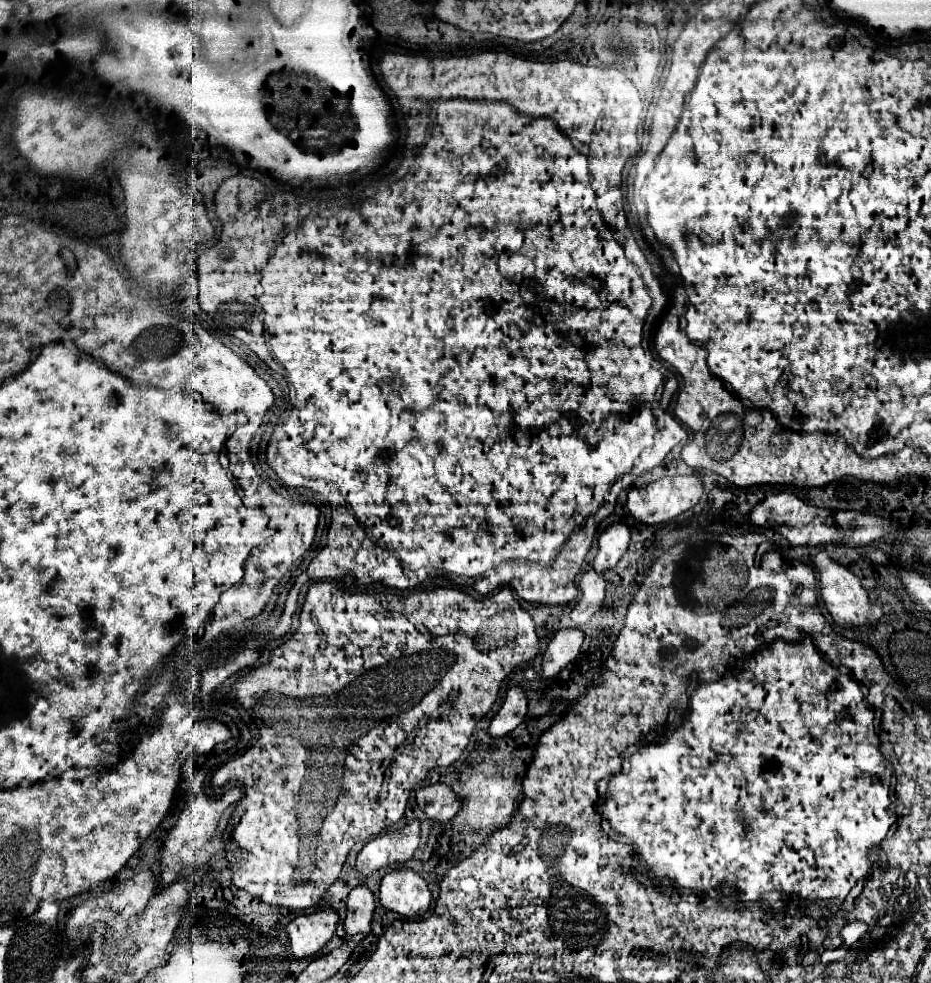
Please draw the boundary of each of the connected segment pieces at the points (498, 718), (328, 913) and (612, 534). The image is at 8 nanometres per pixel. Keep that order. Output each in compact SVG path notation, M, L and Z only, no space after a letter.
M511 687L505 695L505 703L497 711L497 715L493 717L487 733L493 739L501 739L501 737L509 735L523 721L525 713L527 713L527 699L525 699L523 689Z
M329 907L313 913L297 913L287 927L291 953L295 959L311 959L331 941L337 927L337 913Z
M617 521L607 529L603 529L599 535L599 551L595 555L593 569L597 573L613 569L625 555L629 541L631 541L631 527L625 521Z

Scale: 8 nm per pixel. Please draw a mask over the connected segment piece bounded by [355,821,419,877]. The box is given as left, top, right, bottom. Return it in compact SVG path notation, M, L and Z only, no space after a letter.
M411 821L407 827L371 839L359 851L355 867L361 877L371 877L379 869L391 869L413 857L419 847L419 821Z

